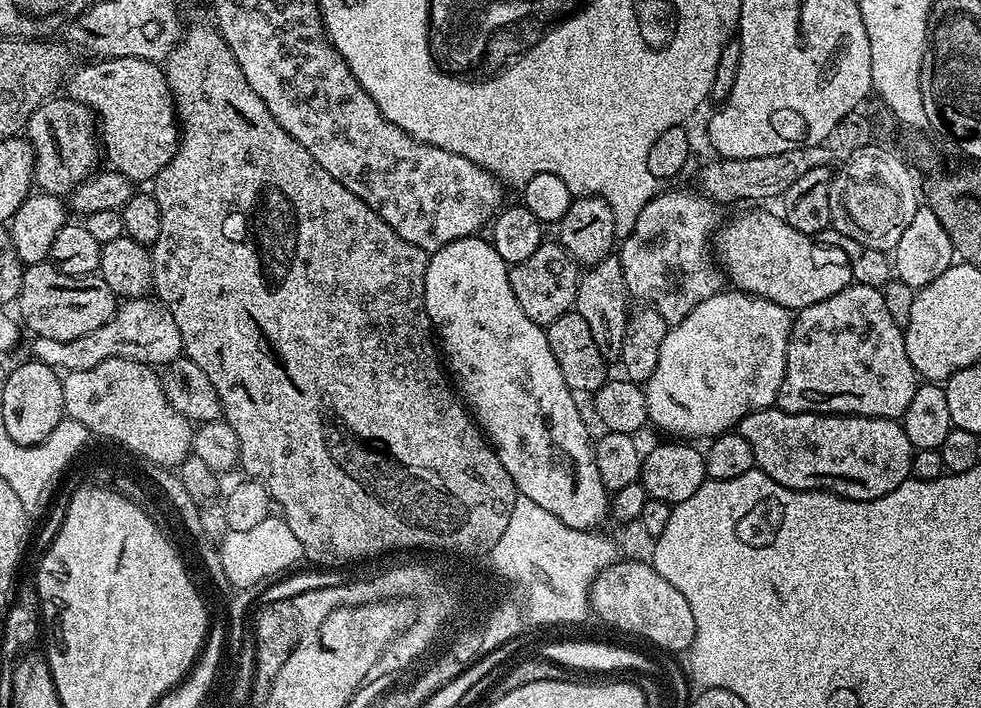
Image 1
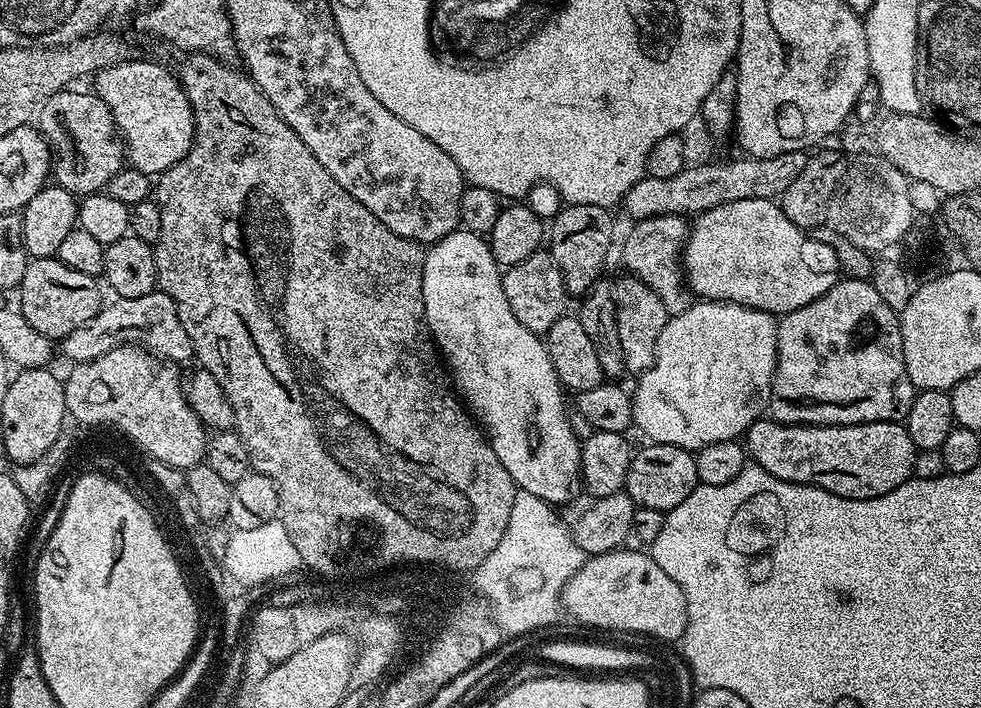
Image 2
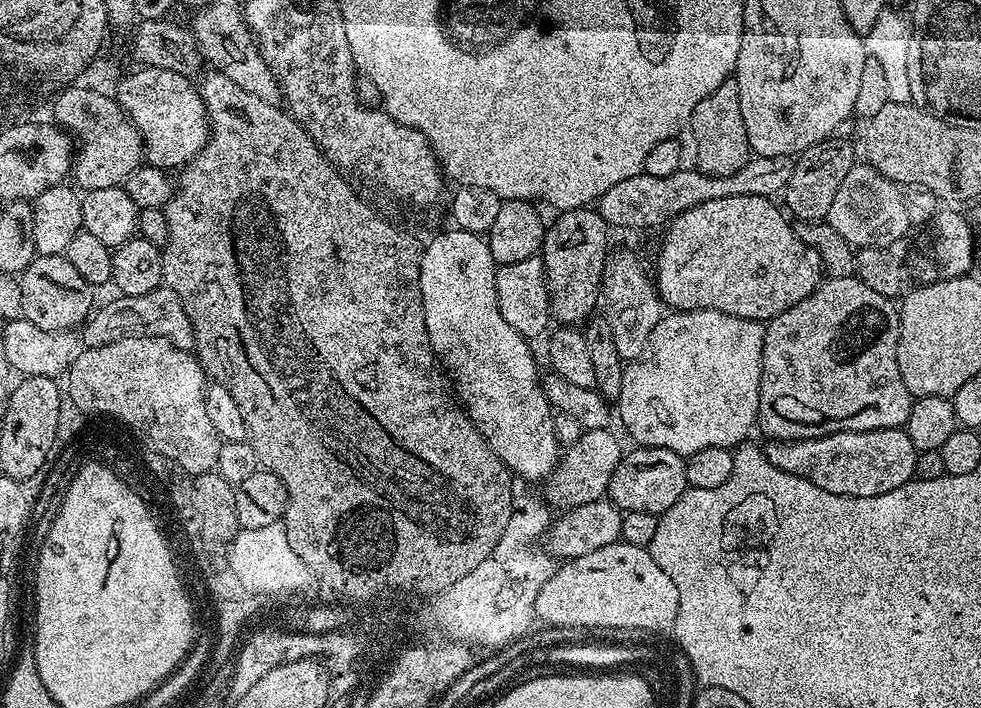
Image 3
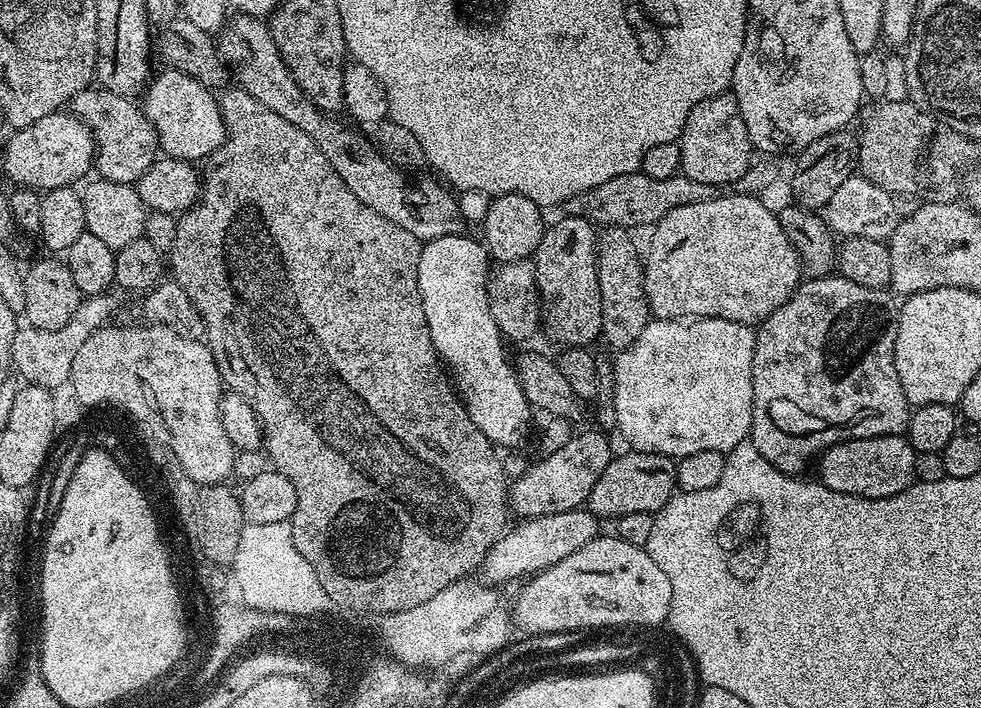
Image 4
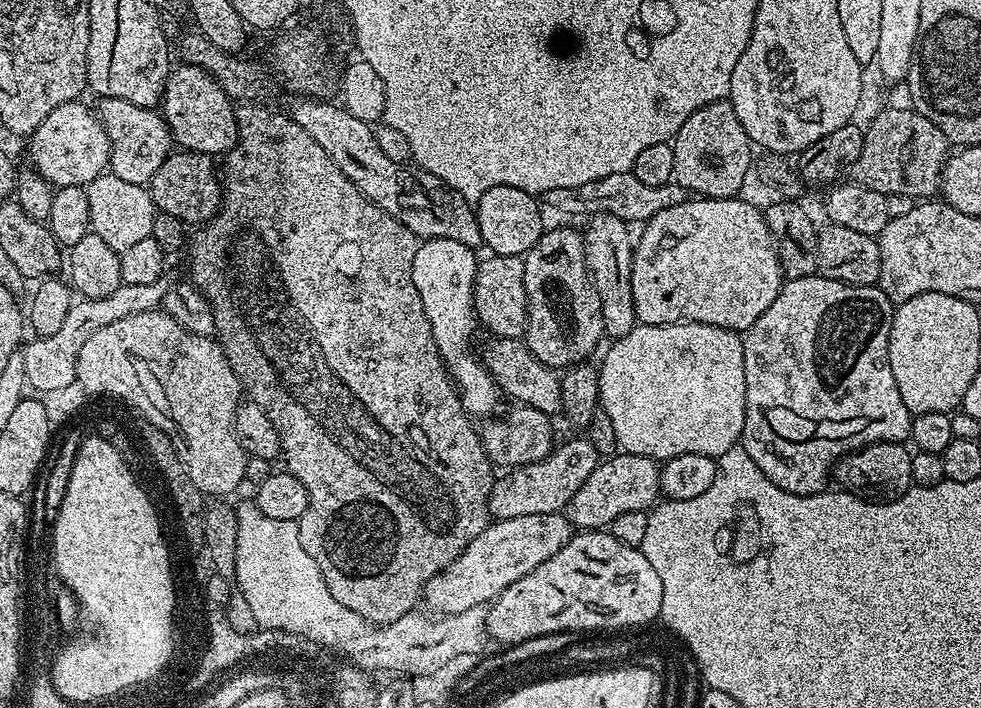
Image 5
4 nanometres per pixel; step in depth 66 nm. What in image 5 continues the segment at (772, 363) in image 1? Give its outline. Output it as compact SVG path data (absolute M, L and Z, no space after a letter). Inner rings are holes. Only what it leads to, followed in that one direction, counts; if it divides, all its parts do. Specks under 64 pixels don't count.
M637 323L630 334L613 339L604 361L599 361L600 403L609 414L617 435L616 443L623 451L639 456L648 456L657 462L663 462L682 454L706 454L713 458L726 454L726 450L740 444L740 435L746 422L746 366L744 365L744 341L741 333L731 332L713 324L641 324Z

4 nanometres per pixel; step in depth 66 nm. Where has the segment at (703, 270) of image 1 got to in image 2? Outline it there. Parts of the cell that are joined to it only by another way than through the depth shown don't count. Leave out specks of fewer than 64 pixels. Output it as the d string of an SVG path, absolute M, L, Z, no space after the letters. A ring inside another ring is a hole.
M655 216L635 221L632 233L624 240L624 264L631 275L637 276L662 298L670 314L684 312L690 303L690 289L684 278L682 253L688 240L689 221L681 216Z

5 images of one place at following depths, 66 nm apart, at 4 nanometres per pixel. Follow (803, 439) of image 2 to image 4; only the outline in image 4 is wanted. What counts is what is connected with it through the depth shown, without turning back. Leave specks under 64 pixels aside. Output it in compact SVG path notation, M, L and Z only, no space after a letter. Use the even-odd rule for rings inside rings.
M903 435L867 436L857 440L843 440L841 444L830 446L818 457L820 464L819 483L830 490L877 500L890 498L905 492L916 475L916 453L912 444Z

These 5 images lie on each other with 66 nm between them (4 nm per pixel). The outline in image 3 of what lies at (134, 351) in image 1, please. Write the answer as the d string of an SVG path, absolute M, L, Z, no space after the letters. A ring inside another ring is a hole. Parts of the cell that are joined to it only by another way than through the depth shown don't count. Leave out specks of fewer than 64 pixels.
M161 286L150 290L150 294L117 295L115 299L109 304L102 305L101 308L99 305L84 321L82 340L87 347L97 348L127 336L153 336L168 340L179 348L195 349L194 326L186 314L186 306L182 306L182 298L178 298L174 290Z

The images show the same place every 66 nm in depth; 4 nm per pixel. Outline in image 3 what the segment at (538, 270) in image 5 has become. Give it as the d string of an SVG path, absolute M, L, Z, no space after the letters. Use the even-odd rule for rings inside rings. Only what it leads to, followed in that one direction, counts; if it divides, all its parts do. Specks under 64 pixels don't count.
M595 207L575 208L569 212L560 212L557 220L551 221L550 227L544 234L544 247L542 259L544 273L548 279L548 297L552 303L552 315L564 326L580 326L595 313L602 300L600 283L604 277L604 262L608 258L610 245L608 245L608 232L610 226Z

